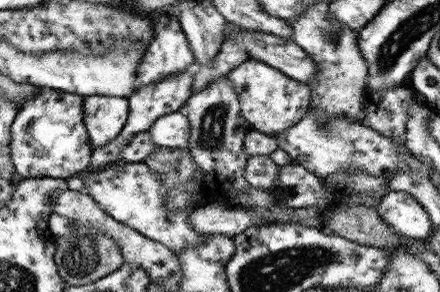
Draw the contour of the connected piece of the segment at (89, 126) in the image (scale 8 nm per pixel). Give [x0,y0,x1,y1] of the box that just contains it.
[83,95,129,147]

